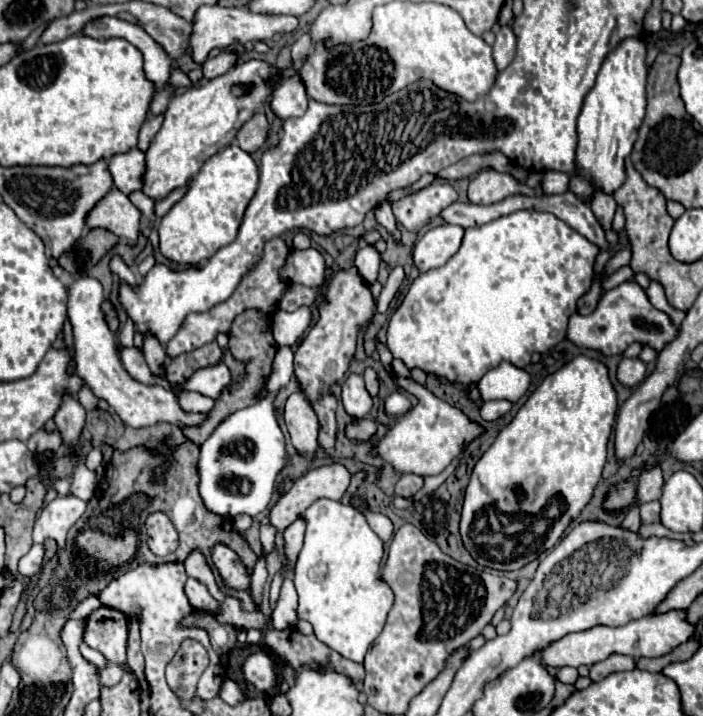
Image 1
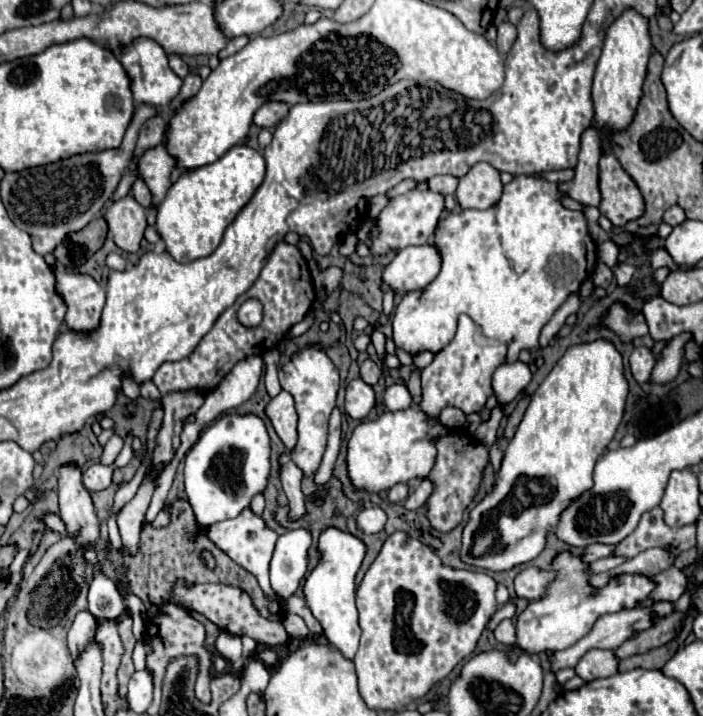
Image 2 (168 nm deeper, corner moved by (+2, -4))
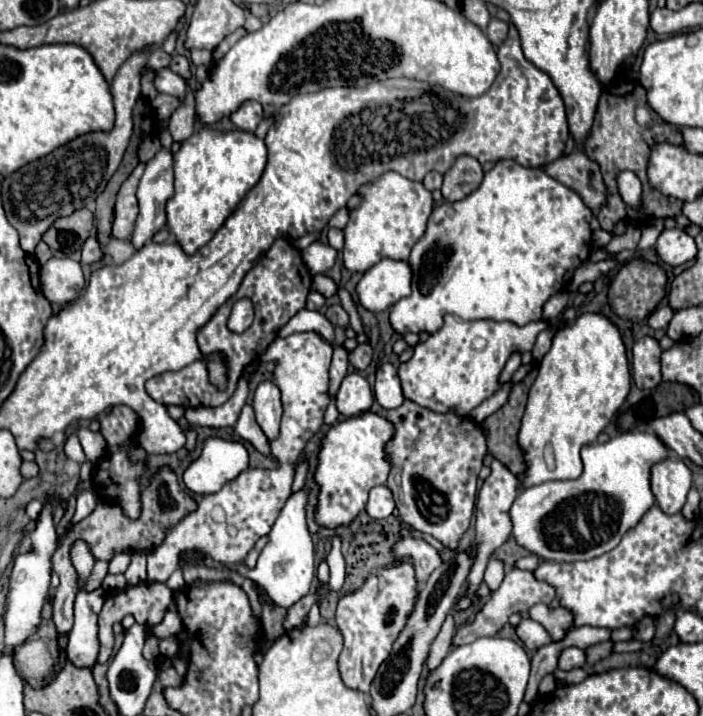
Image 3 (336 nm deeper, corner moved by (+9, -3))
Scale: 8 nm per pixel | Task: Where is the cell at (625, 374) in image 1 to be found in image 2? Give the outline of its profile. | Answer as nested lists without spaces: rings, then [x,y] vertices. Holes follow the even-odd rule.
[[[635,348],[629,356],[629,368],[631,368],[631,374],[633,378],[639,382],[639,384],[645,384],[649,380],[649,374],[655,366],[655,356],[649,348]]]

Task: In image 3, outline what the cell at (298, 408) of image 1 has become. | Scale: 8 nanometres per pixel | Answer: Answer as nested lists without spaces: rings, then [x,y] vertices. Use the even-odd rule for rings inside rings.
[[[262,381],[254,391],[254,413],[260,429],[268,439],[278,437],[280,417],[282,417],[282,403],[280,403],[280,389],[272,381]]]

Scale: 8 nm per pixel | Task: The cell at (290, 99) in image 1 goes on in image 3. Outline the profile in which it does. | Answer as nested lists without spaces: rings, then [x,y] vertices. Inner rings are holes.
[[[244,101],[234,113],[228,115],[228,119],[236,127],[246,129],[246,131],[254,131],[262,117],[264,117],[264,111],[262,111],[262,105],[258,101]]]

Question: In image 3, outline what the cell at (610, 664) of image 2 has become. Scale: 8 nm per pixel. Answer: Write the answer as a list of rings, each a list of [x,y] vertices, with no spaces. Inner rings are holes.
[[[566,647],[558,655],[558,669],[562,669],[562,671],[570,671],[574,667],[584,667],[584,663],[586,663],[584,651],[578,647]]]

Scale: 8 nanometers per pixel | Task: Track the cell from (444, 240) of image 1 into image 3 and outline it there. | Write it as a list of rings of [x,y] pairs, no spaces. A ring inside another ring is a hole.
[[[382,259],[382,263],[370,267],[356,285],[358,301],[364,309],[380,313],[410,295],[410,279],[412,271],[406,261]]]

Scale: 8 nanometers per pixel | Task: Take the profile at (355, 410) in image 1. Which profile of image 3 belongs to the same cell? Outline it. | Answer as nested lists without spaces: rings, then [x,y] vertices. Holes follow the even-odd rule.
[[[350,373],[344,377],[338,389],[338,411],[344,417],[354,417],[366,413],[374,403],[372,389],[360,373]]]

